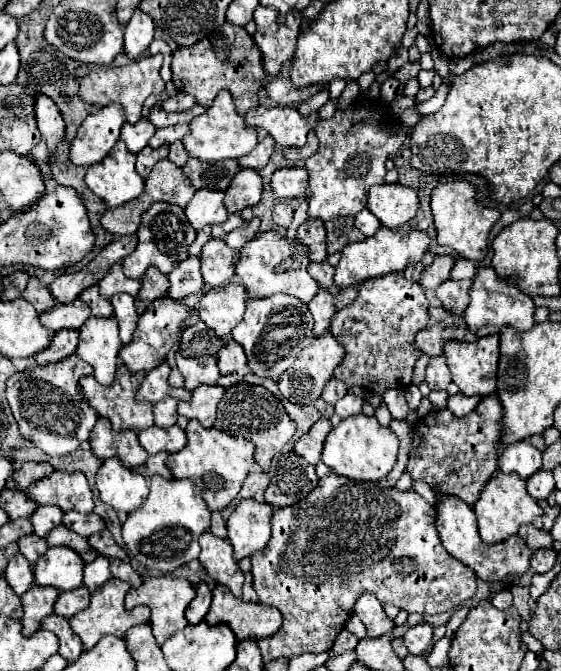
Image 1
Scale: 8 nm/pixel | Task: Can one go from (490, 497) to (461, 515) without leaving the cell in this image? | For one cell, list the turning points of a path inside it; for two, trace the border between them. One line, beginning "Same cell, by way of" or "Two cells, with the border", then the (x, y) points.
Two cells, with the border (472, 507), (478, 522), (479, 536), (485, 544), (496, 544), (497, 542), (507, 540), (507, 538), (510, 538), (511, 536), (518, 535)

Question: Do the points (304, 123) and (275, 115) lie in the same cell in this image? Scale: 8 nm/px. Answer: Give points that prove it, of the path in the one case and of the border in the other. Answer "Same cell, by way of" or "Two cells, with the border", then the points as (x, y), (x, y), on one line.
Same cell, by way of (288, 123)

